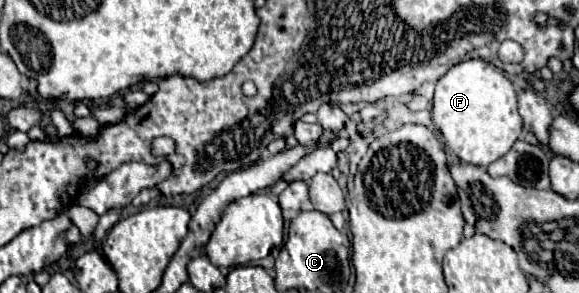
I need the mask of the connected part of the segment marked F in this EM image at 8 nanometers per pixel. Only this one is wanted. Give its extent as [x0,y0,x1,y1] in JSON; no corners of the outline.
[431,58,523,166]

